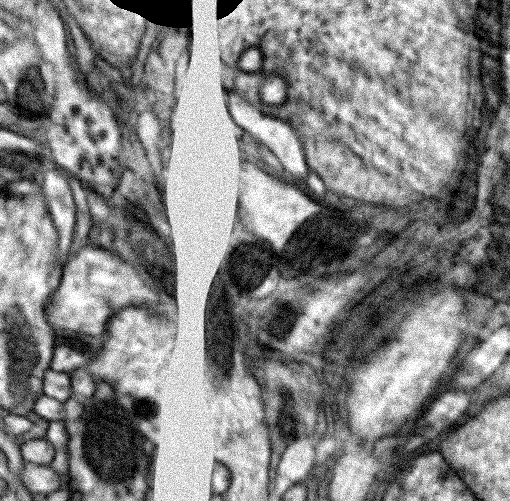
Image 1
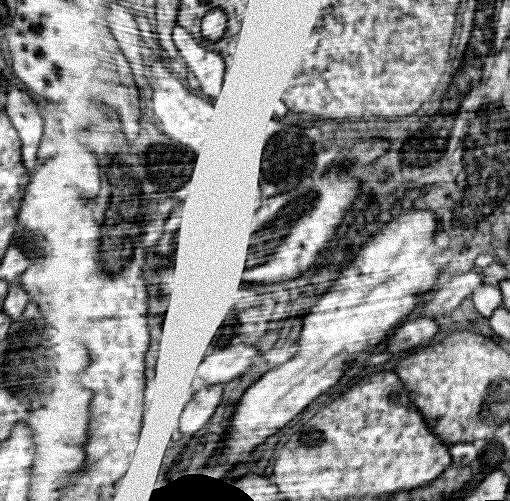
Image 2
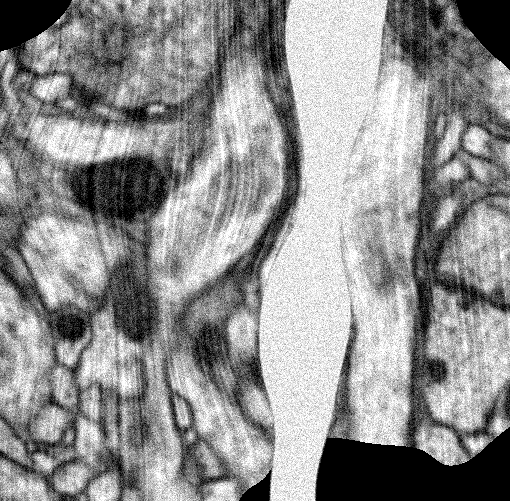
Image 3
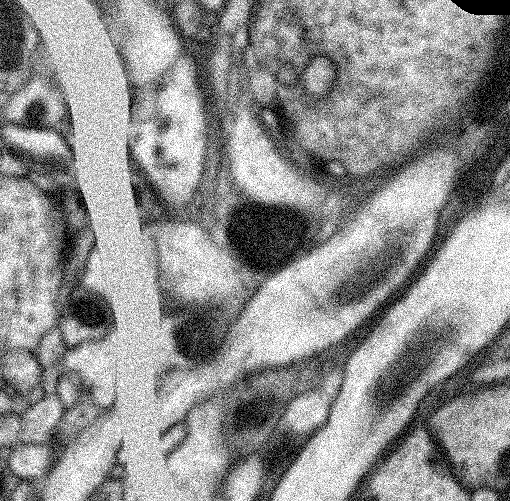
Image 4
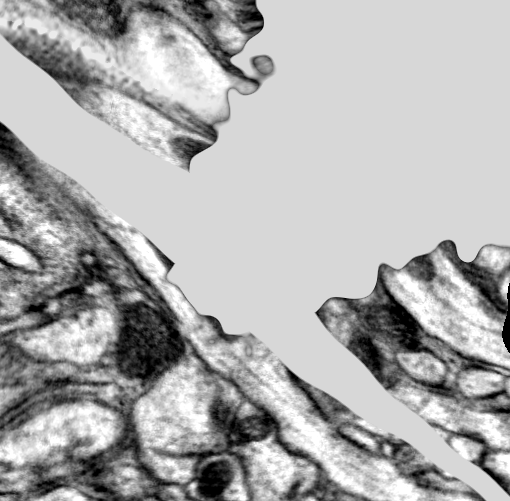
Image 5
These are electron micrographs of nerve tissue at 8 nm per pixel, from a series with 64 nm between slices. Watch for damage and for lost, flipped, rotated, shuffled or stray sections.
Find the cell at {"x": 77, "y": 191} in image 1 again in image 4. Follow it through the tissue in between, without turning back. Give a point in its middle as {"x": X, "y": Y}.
{"x": 84, "y": 241}

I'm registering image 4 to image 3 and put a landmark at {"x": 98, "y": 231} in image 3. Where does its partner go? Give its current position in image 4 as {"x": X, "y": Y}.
{"x": 222, "y": 263}

